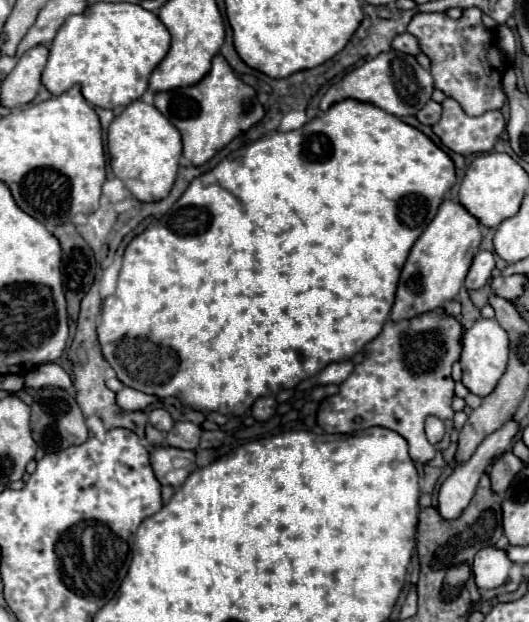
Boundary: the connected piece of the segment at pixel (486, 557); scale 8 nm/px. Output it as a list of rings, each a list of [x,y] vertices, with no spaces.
[[[485,547],[477,553],[473,561],[473,573],[479,589],[495,589],[507,581],[507,573],[513,561],[503,549]]]

